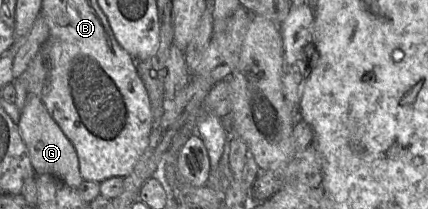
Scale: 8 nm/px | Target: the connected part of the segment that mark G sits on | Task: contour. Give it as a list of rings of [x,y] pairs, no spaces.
[[[28,93],[25,106],[17,123],[20,135],[25,143],[32,167],[37,175],[50,174],[71,188],[78,189],[83,179],[79,172],[76,151],[59,125],[47,111],[41,97]]]

